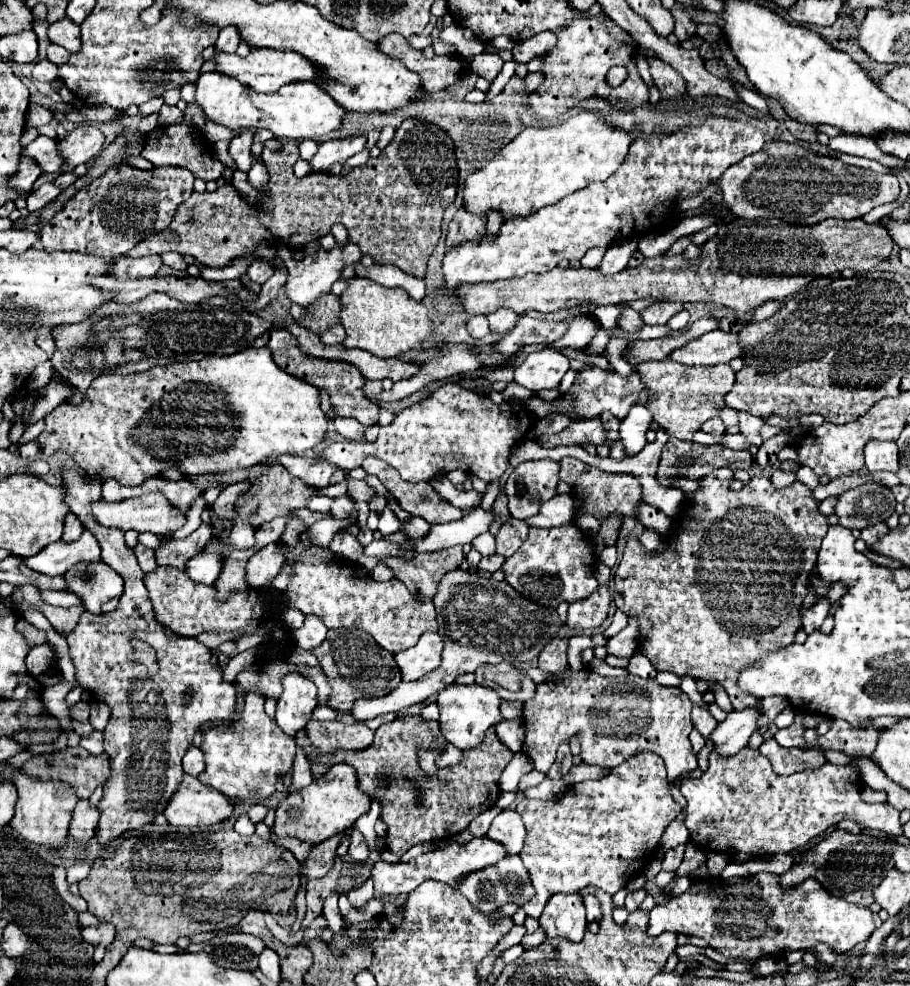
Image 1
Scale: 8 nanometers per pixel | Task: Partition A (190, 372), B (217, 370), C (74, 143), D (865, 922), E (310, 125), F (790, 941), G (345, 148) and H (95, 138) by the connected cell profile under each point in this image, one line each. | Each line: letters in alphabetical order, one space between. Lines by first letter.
A B
C H
D F
E
G

